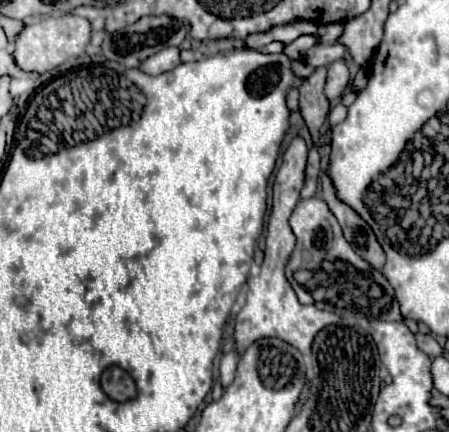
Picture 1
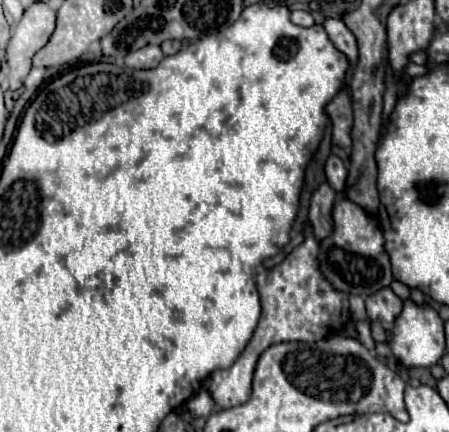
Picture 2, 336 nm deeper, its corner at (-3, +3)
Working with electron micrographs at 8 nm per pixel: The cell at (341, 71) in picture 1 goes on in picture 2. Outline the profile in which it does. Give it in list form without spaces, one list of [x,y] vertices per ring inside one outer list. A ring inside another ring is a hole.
[[[323,18],[323,28],[329,36],[329,40],[349,58],[351,64],[355,64],[357,60],[357,40],[353,36],[353,32],[345,26],[345,22],[341,18]]]

